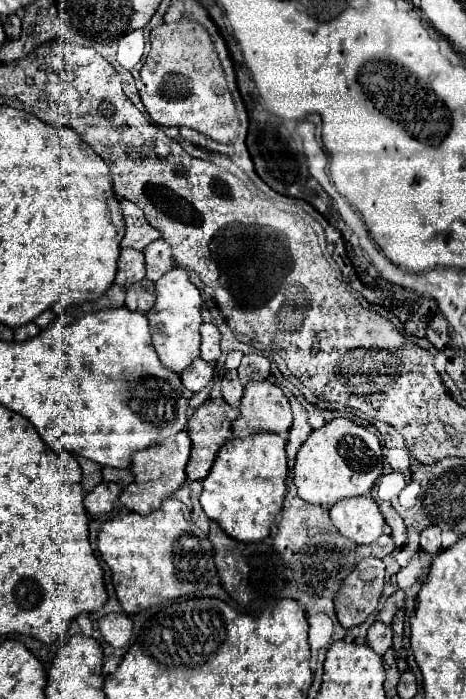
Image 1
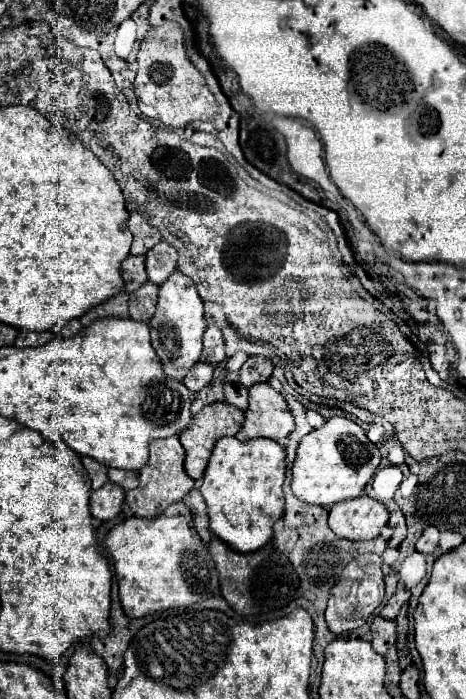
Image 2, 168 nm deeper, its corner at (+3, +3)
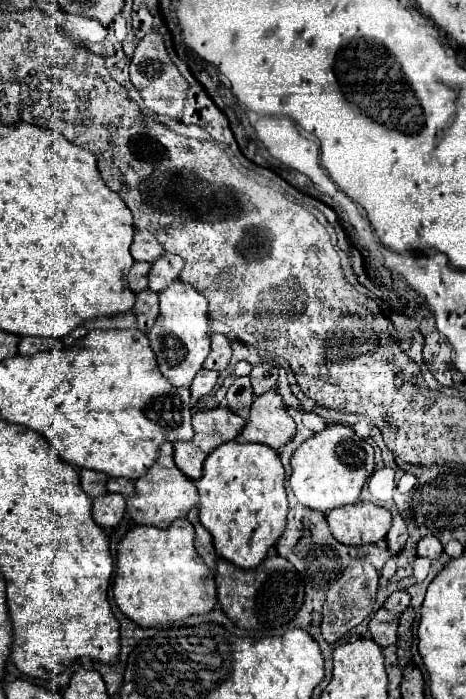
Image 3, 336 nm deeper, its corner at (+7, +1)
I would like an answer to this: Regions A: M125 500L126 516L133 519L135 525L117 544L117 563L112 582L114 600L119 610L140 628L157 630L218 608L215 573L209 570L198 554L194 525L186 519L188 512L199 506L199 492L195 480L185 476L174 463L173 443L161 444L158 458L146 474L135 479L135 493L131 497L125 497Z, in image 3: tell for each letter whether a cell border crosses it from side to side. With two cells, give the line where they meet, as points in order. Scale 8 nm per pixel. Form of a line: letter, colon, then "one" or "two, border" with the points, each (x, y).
A: two, border (185, 517), (179, 517), (166, 527), (149, 524), (135, 525)

